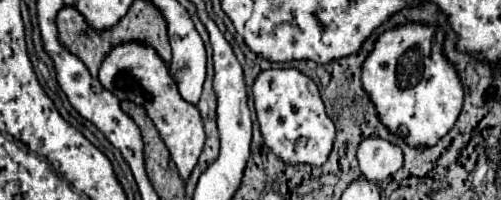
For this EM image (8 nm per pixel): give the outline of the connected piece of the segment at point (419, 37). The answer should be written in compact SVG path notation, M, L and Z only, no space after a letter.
M409 21L409 23L395 25L393 29L383 31L377 37L371 53L363 61L361 79L363 79L365 91L369 93L369 97L373 97L373 103L377 105L377 113L381 113L383 125L391 133L403 131L405 141L413 147L435 145L443 135L451 131L463 107L463 95L465 95L463 83L459 79L457 65L443 55L443 43L445 43L445 33L441 33L437 27L419 23L419 21Z

